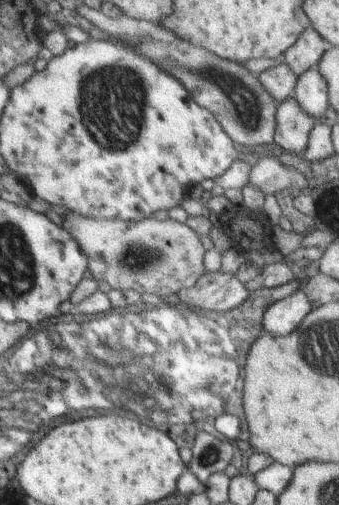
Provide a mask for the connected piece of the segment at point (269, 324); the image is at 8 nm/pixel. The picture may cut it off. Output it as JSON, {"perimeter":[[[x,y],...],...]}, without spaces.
{"perimeter":[[[302,288],[276,301],[265,312],[263,330],[275,337],[289,335],[313,311],[311,303]]]}

